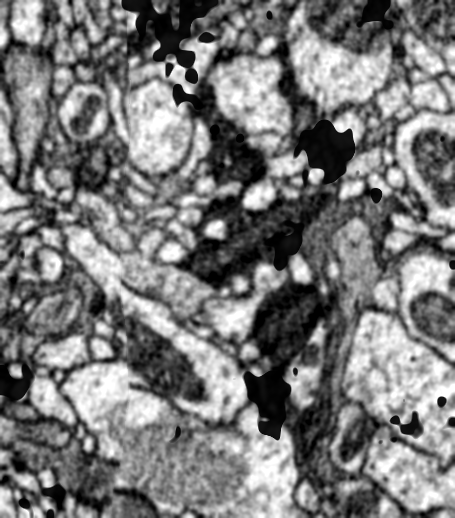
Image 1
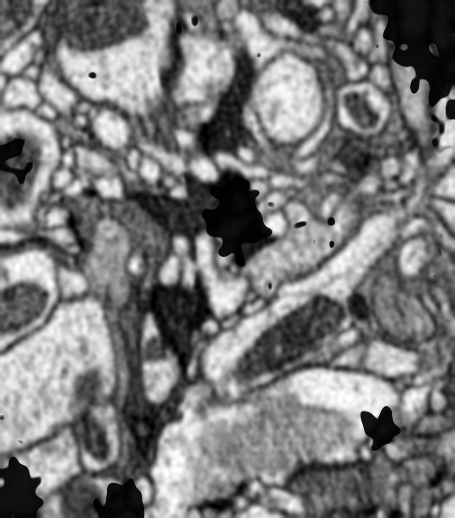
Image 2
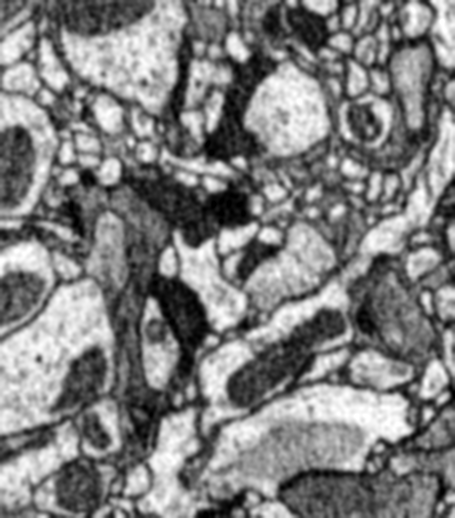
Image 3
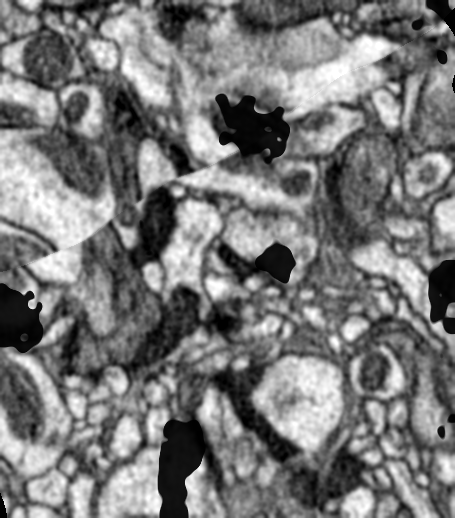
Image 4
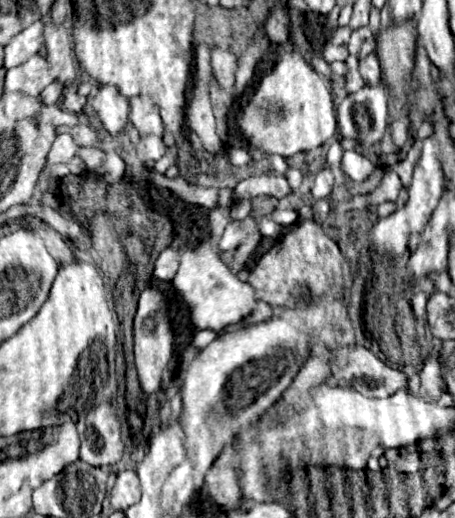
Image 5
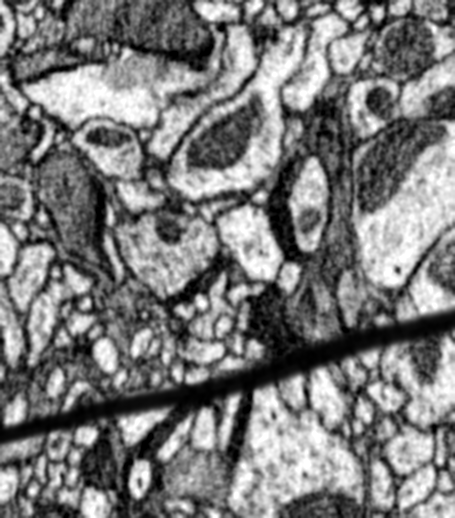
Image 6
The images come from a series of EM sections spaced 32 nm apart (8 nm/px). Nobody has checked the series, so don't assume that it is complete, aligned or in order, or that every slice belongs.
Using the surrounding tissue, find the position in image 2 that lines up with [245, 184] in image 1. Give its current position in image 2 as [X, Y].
[213, 157]

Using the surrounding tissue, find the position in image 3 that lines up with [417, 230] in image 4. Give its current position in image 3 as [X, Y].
[437, 251]

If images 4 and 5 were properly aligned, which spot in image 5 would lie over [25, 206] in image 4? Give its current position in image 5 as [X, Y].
[37, 341]

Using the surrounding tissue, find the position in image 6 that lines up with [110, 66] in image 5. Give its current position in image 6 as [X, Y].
[331, 450]

